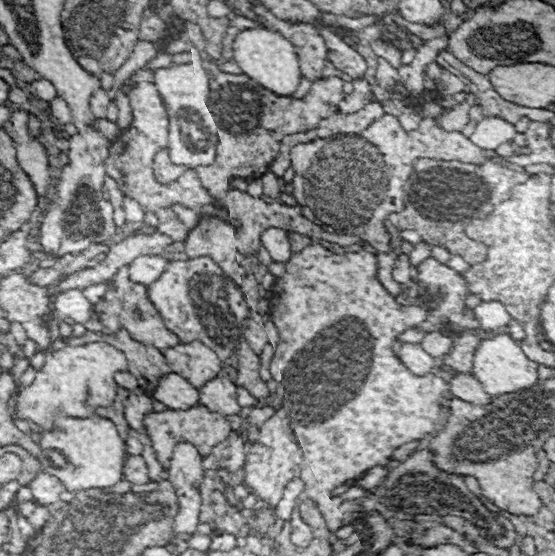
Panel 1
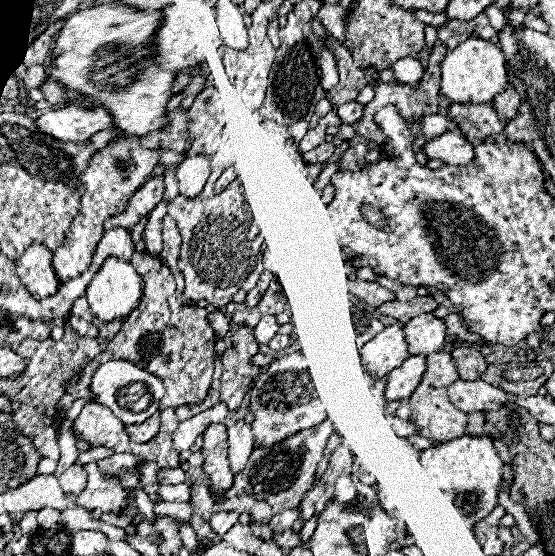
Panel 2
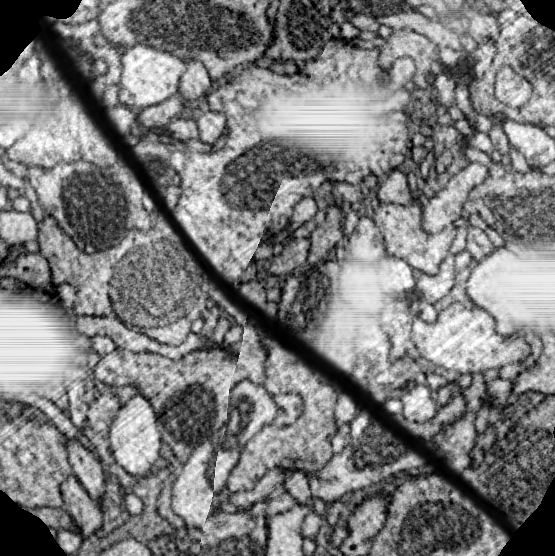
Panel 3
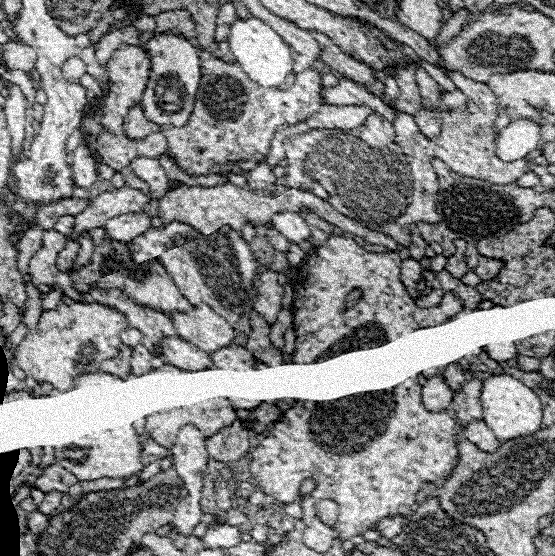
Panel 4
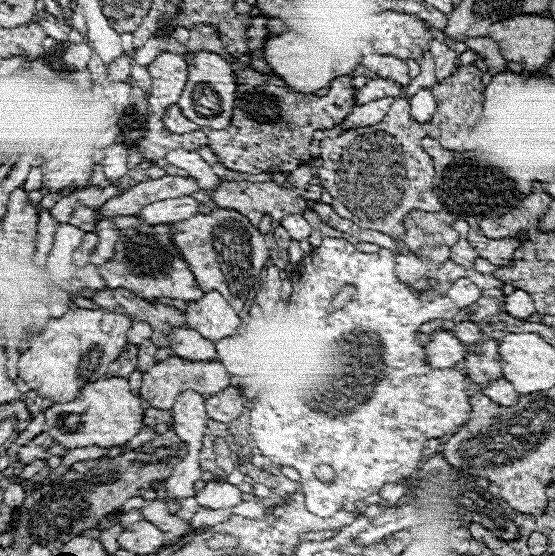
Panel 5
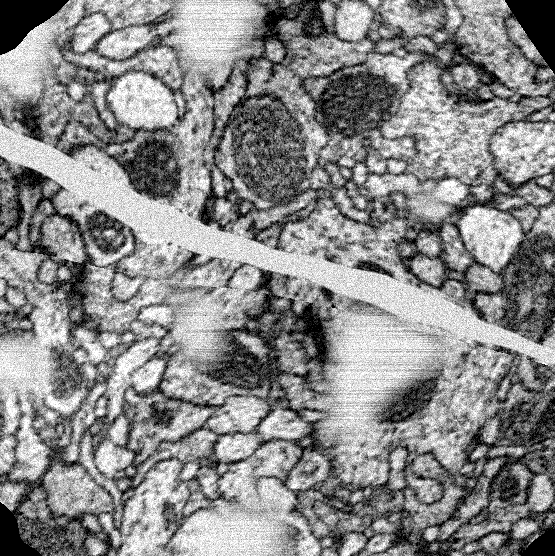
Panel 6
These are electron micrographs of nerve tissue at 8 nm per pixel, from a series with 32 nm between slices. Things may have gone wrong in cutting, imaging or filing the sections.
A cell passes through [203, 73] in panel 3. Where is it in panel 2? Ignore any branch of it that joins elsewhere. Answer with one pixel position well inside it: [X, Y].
[506, 105]

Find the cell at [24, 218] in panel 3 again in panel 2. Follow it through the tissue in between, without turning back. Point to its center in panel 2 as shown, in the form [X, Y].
[230, 24]

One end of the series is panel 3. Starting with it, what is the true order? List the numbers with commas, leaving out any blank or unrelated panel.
3, 1, 6, 4, 5, 2

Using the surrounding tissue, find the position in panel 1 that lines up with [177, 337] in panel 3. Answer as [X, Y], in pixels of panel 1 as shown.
[297, 154]

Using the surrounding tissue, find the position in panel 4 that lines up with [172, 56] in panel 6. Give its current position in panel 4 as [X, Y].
[310, 46]

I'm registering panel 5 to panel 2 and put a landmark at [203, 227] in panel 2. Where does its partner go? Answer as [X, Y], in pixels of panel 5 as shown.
[388, 144]

